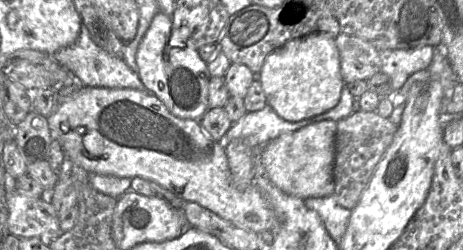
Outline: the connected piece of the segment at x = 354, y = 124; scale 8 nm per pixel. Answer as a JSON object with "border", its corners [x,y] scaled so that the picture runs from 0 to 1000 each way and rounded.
{"border":[[[771,440],[728,488],[719,664],[721,780],[730,816],[760,840],[793,744],[814,656],[844,576],[860,500],[812,444]]]}

